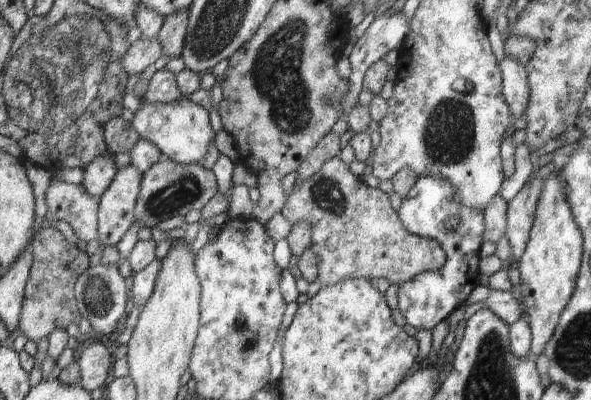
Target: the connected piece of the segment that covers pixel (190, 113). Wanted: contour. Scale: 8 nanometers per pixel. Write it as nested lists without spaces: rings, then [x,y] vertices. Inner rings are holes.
[[[187,97],[165,104],[150,103],[142,99],[131,122],[140,138],[155,143],[168,159],[181,164],[204,163],[208,145],[216,135],[210,125],[208,111],[201,105],[192,103]]]

